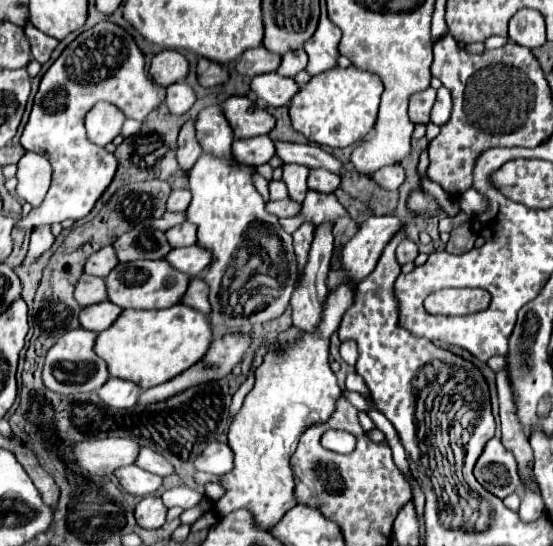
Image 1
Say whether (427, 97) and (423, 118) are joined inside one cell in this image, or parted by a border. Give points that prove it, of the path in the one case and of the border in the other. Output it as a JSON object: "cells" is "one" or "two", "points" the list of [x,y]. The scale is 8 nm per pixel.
{"cells":"one","points":[[429,104]]}

